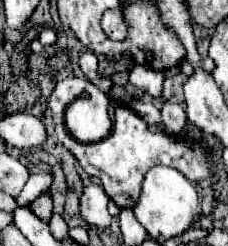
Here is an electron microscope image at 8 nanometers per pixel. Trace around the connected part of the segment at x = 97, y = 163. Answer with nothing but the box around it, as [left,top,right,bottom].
[49,77,209,209]

